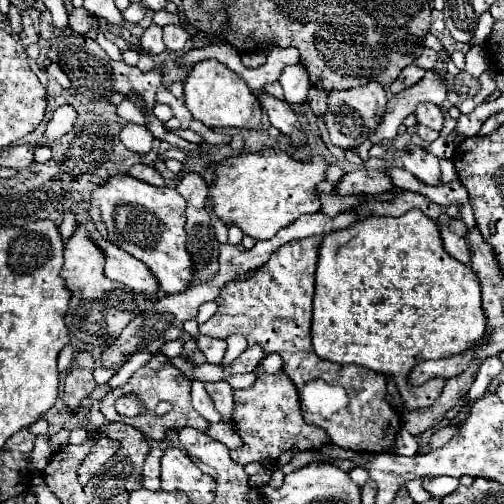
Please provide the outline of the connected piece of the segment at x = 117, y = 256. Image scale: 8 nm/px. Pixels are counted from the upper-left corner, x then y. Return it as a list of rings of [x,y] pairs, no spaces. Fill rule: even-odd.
[[[96,231],[92,235],[92,239],[96,239],[96,243],[100,243],[100,247],[106,253],[104,273],[110,279],[124,283],[126,287],[130,287],[136,293],[142,293],[150,301],[156,301],[160,297],[160,285],[158,285],[156,277],[136,257],[128,255],[114,243],[104,241],[102,237],[96,235]]]

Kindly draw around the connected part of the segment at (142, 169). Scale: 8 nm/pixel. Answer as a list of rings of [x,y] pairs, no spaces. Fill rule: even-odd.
[[[136,163],[136,165],[130,167],[128,175],[136,177],[136,179],[142,179],[144,183],[150,183],[150,185],[164,185],[164,177],[162,177],[162,173],[160,173],[156,167],[152,167],[152,165]]]

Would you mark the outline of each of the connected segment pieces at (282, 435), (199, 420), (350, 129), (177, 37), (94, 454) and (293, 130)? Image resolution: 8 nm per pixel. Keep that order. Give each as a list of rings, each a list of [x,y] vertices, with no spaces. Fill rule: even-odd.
[[[284,371],[276,375],[260,375],[252,387],[234,391],[234,401],[236,401],[234,425],[236,433],[244,441],[244,447],[238,451],[230,451],[230,455],[240,465],[248,465],[252,461],[266,463],[266,457],[274,461],[280,457],[280,453],[286,451],[300,453],[308,449],[320,449],[328,441],[324,429],[308,425],[302,419],[298,389]]]
[[[156,353],[152,355],[152,359],[140,367],[138,371],[134,371],[134,375],[122,385],[126,387],[128,393],[136,393],[144,405],[146,405],[146,413],[140,415],[140,417],[124,417],[124,415],[118,415],[112,407],[108,409],[108,393],[106,397],[100,401],[100,411],[104,413],[104,417],[108,421],[122,421],[126,425],[132,425],[136,427],[138,431],[142,431],[146,435],[146,439],[150,441],[156,441],[156,443],[162,443],[166,439],[166,433],[168,431],[174,431],[174,429],[180,429],[180,427],[194,427],[198,431],[206,431],[208,429],[208,421],[194,411],[194,407],[190,405],[190,379],[186,375],[182,375],[180,369],[176,369],[172,363],[170,363],[170,357],[166,357],[164,353]],[[160,401],[168,401],[172,405],[172,409],[166,413],[166,415],[156,415],[156,405]]]
[[[376,81],[366,83],[362,87],[346,89],[346,91],[330,91],[328,93],[328,111],[324,115],[324,125],[328,129],[330,141],[342,149],[352,149],[352,147],[364,143],[378,129],[382,115],[386,111],[386,105],[388,105],[386,91]]]
[[[166,25],[164,27],[164,43],[166,49],[172,53],[180,53],[188,47],[188,33],[180,25]]]
[[[106,437],[98,439],[98,443],[92,447],[92,451],[86,455],[84,463],[82,463],[80,469],[78,469],[78,479],[80,479],[80,483],[86,485],[86,483],[92,479],[92,475],[94,475],[116,451],[118,451],[118,443],[116,443],[116,441],[106,439]]]
[[[258,89],[256,91],[256,97],[260,99],[262,107],[266,109],[268,117],[270,117],[270,125],[278,127],[282,131],[282,135],[290,137],[290,141],[294,145],[304,145],[306,143],[306,137],[302,135],[302,129],[300,129],[300,123],[298,123],[298,117],[296,113],[292,111],[292,107],[288,105],[286,99],[276,99],[272,97],[270,93],[266,93],[264,89]]]

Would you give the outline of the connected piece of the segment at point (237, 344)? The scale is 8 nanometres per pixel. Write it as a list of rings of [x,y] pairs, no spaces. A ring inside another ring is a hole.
[[[230,335],[230,337],[226,337],[226,343],[228,343],[228,349],[226,349],[222,365],[228,365],[230,361],[234,361],[248,347],[248,343],[242,335]]]

